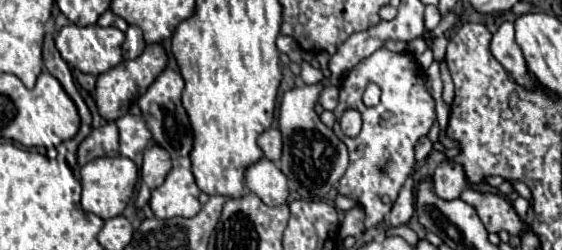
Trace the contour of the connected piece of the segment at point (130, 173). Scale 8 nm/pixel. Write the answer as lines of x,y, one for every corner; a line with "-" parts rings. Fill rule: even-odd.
100,157
82,167
80,181
82,181
82,209
102,219
112,219
120,215
128,205
138,181
138,169
134,161
126,157

